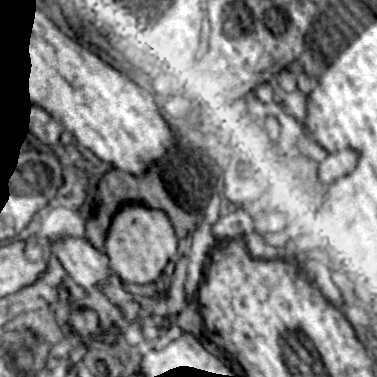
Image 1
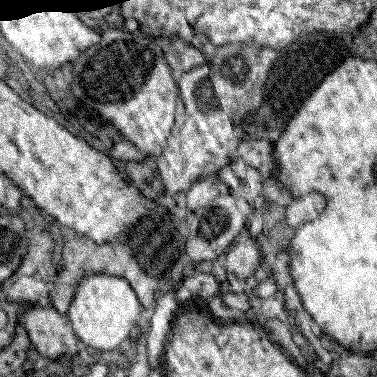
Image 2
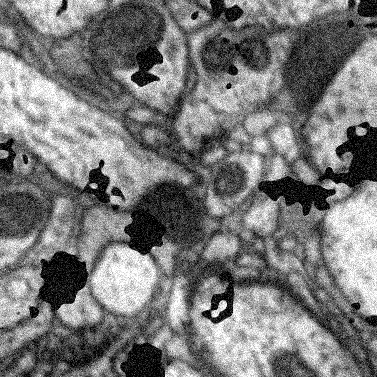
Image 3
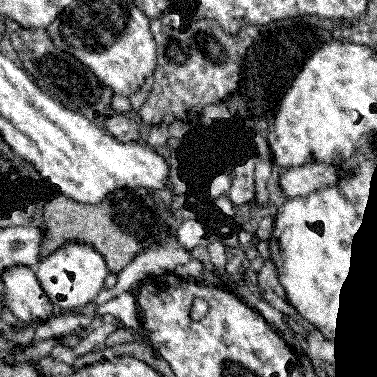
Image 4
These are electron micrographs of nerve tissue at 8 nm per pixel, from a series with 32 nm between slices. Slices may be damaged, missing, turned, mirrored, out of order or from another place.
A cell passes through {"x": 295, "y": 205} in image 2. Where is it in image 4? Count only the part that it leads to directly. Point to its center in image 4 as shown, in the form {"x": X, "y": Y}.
{"x": 297, "y": 182}

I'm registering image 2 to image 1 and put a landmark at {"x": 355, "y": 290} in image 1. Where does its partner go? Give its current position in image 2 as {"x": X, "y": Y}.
{"x": 317, "y": 352}

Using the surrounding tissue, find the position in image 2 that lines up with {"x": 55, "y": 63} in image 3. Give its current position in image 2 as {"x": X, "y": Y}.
{"x": 46, "y": 96}

